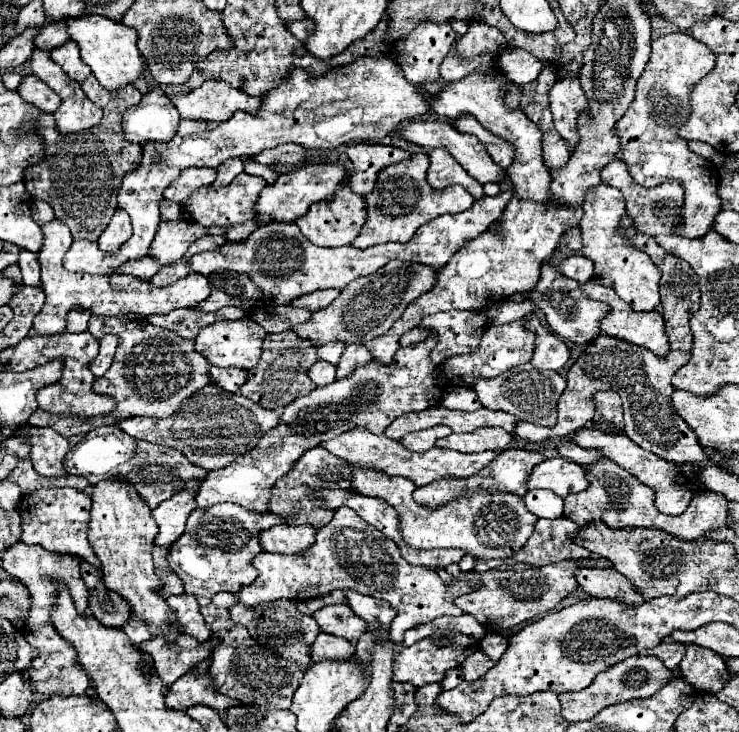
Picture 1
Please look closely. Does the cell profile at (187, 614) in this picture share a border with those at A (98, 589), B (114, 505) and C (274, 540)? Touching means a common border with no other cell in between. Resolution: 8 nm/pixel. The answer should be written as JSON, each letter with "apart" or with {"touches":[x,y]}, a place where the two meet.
{"A":"apart","B":{"touches":[171,610]},"C":"apart"}

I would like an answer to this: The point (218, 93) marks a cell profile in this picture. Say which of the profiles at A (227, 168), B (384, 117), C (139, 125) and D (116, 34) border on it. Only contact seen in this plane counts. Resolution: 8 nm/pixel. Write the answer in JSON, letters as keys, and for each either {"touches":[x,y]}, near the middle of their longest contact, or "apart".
{"A":"apart","B":{"touches":[245,111]},"C":{"touches":[174,106]},"D":"apart"}

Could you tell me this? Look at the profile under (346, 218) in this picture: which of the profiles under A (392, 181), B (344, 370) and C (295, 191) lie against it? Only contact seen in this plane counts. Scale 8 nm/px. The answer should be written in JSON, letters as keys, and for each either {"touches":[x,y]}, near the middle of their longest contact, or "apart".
{"A":{"touches":[364,219]},"B":"apart","C":{"touches":[321,200]}}

